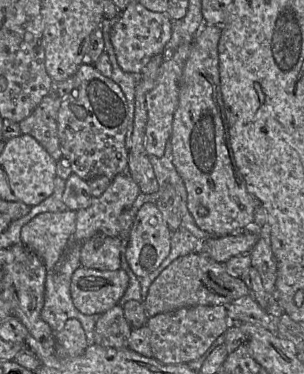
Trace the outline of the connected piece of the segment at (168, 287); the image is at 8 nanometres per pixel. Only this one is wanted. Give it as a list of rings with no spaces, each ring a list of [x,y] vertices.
[[[199,251],[176,258],[152,282],[144,299],[148,317],[197,305],[229,305],[250,295],[238,276],[230,274],[224,263],[216,262]]]

